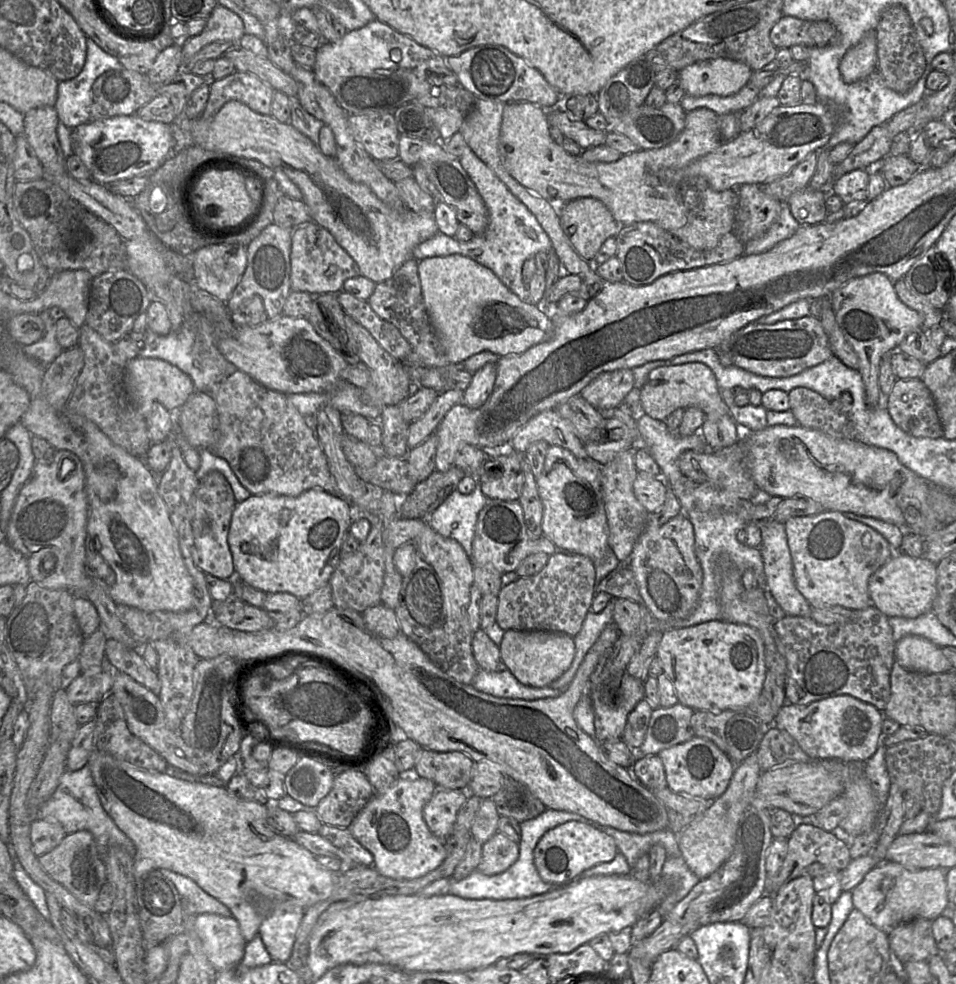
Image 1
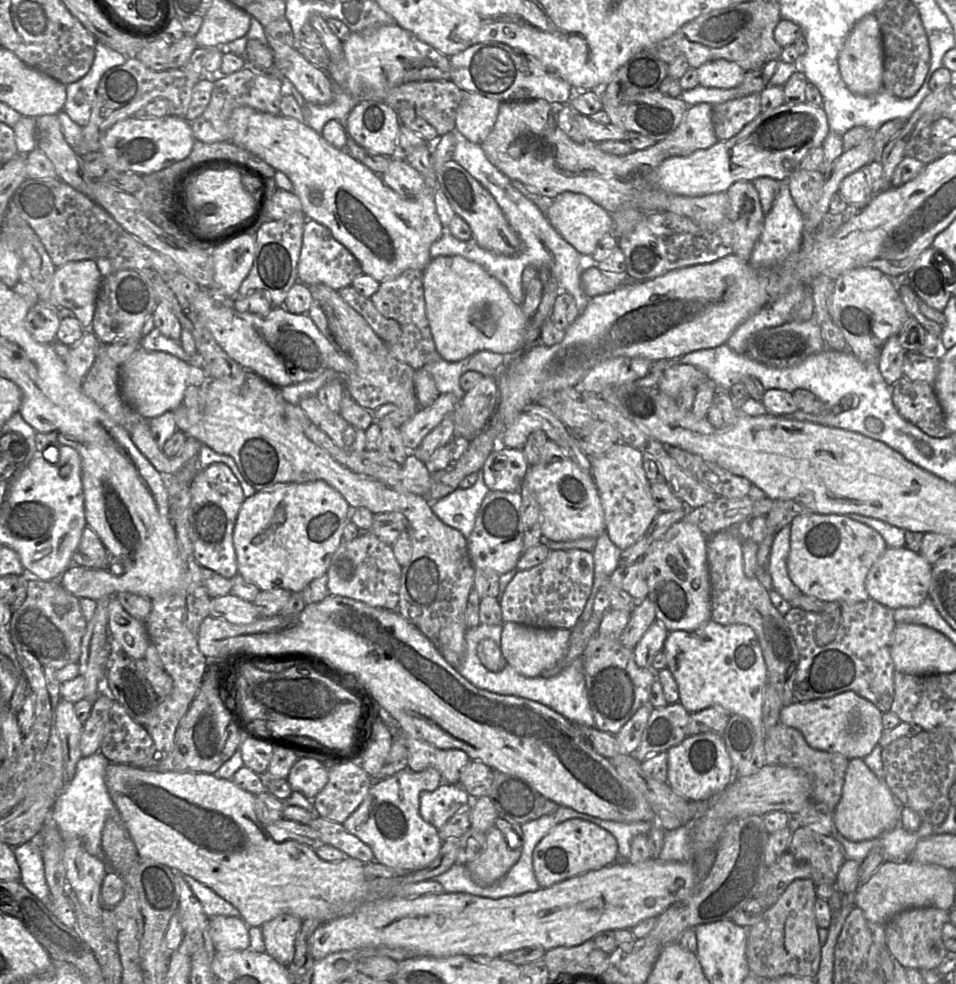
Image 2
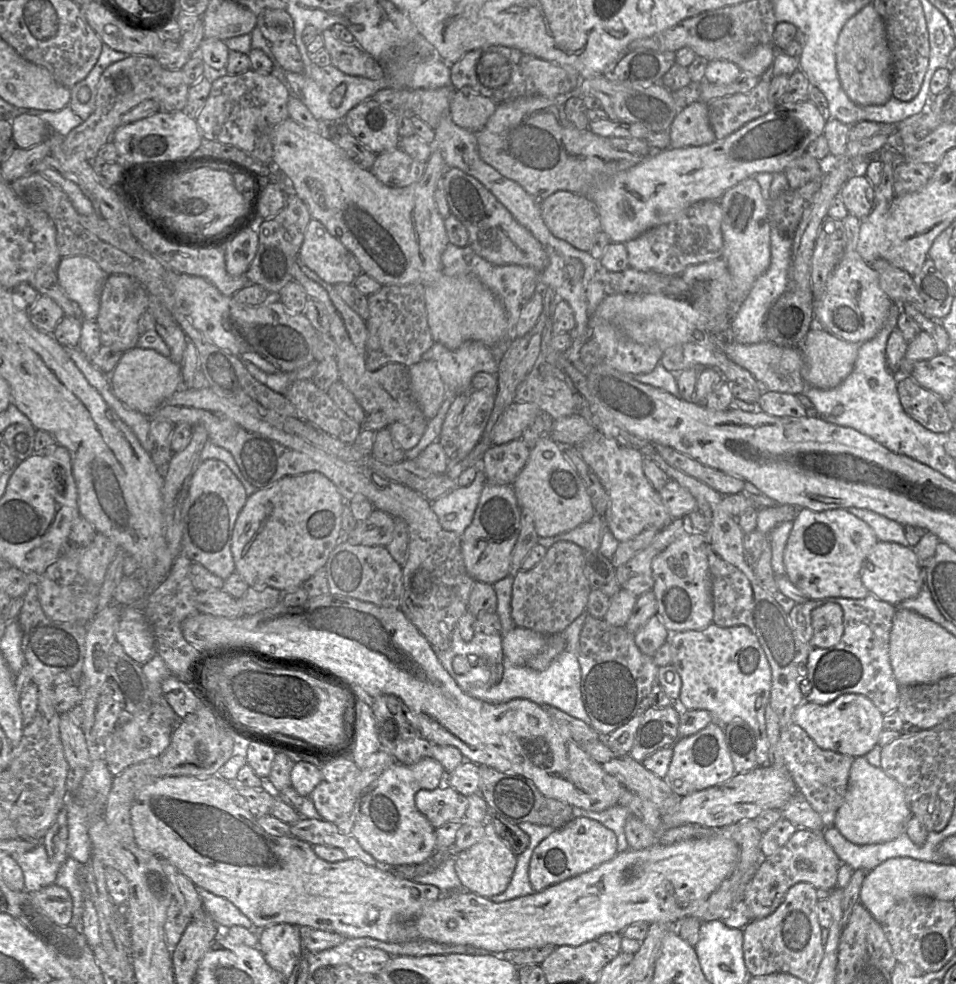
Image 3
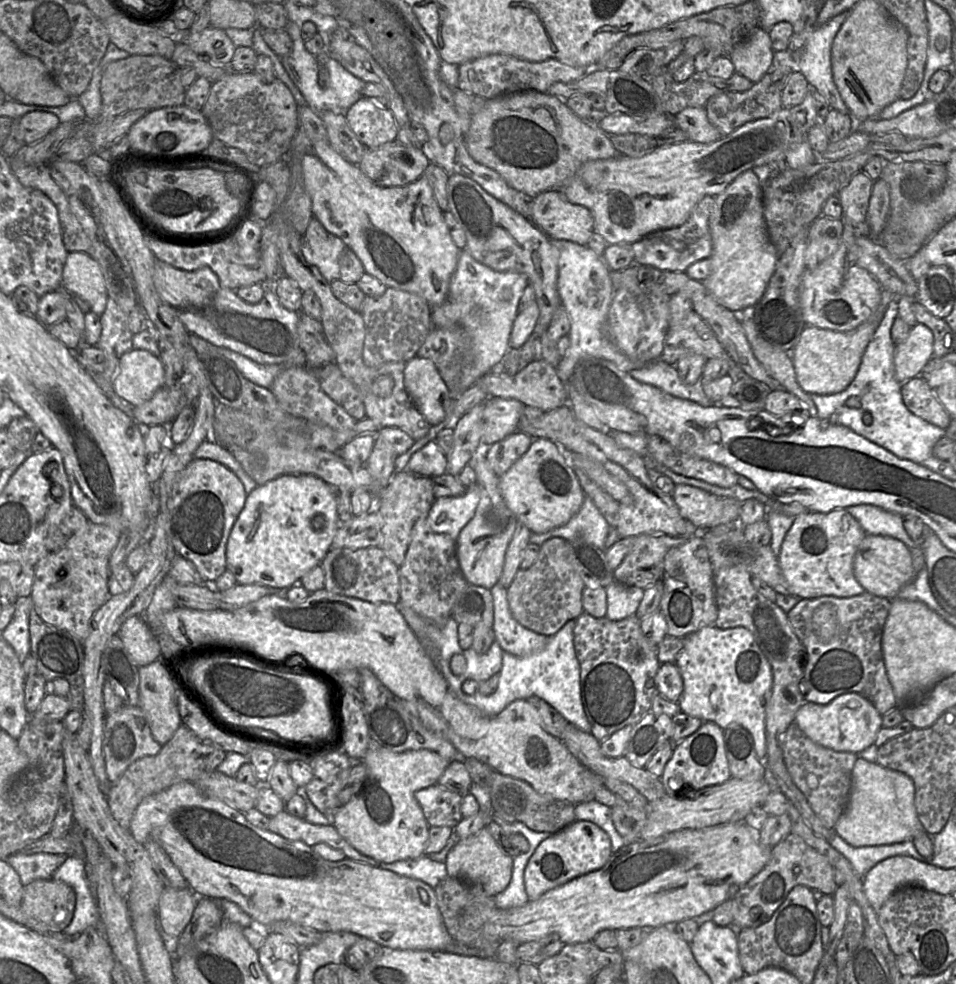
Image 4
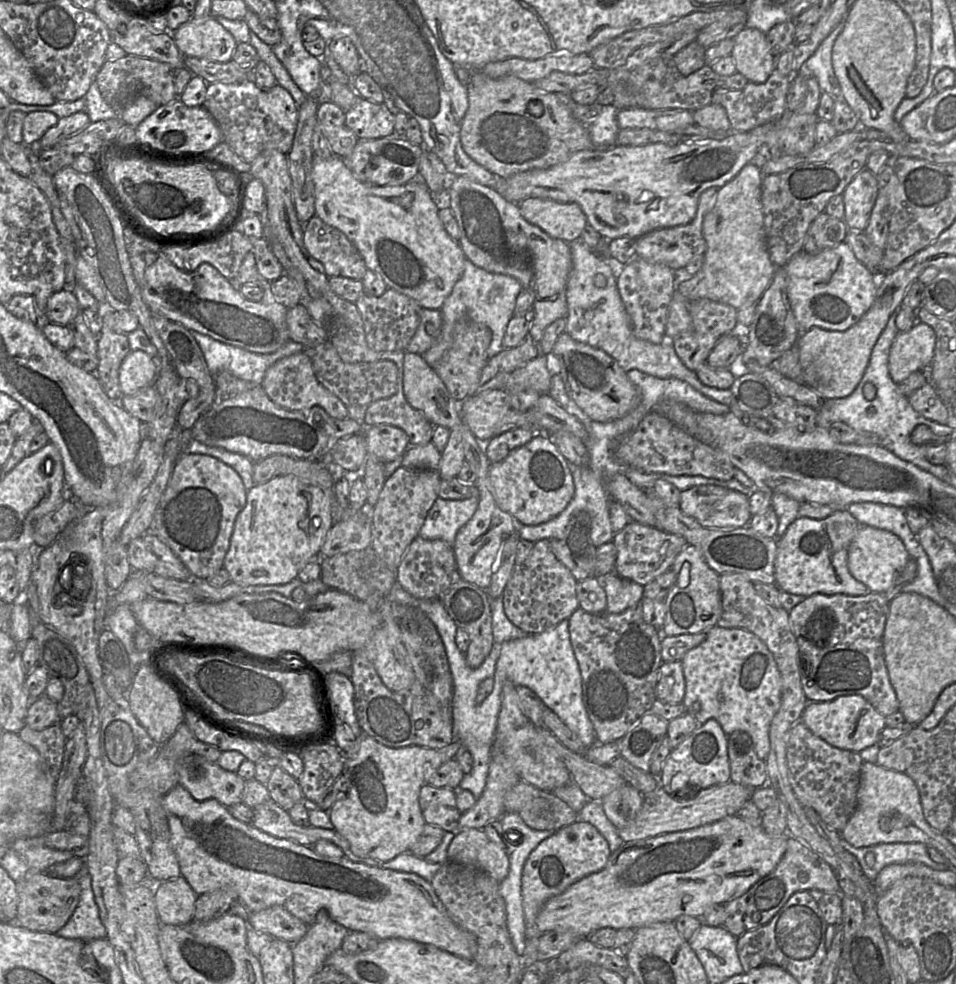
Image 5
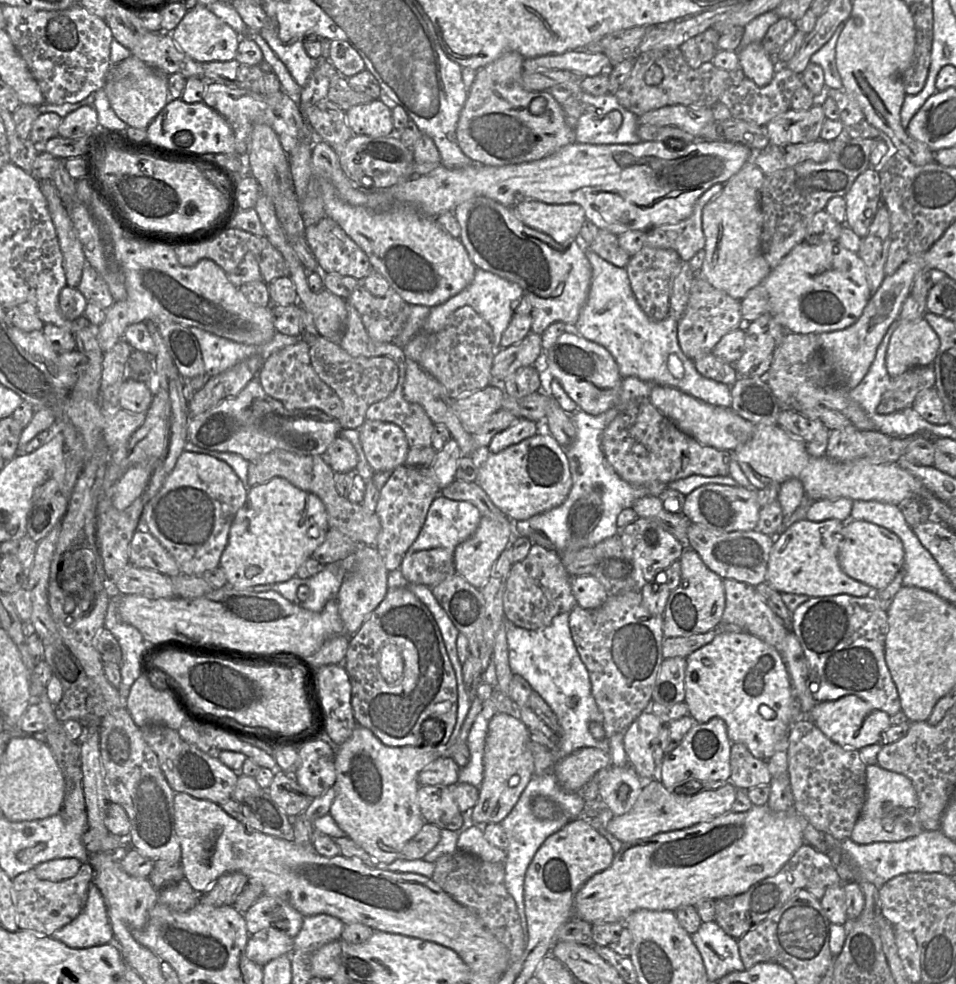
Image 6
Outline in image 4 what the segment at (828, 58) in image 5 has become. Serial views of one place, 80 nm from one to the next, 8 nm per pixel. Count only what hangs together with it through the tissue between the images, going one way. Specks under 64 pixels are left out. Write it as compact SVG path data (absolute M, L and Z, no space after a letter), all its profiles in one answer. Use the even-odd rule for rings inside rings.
M850 11L842 12L823 25L814 26L808 33L803 50L798 52L798 57L795 60L795 67L802 72L807 79L811 90L817 90L822 94L829 103L831 109L837 110L841 113L850 113L844 100L842 99L837 86L833 79L832 65L831 65L831 49L832 43L843 23L849 16Z

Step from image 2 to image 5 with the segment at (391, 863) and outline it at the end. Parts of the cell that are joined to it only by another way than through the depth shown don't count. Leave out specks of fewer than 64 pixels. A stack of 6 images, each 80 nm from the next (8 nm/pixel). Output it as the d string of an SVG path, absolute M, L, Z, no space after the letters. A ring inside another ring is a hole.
M362 733L351 748L343 752L342 774L349 781L349 790L346 798L335 802L328 810L334 829L348 841L351 850L363 858L385 863L409 852L426 824L419 804L421 787L462 748L459 741L441 749L390 748Z

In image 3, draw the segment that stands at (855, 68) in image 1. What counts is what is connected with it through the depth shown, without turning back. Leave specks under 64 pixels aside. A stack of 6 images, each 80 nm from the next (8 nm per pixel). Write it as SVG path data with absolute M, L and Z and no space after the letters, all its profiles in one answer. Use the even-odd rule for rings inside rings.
M873 3L863 7L842 28L836 43L836 66L841 85L858 105L882 105L893 97L892 55L883 19Z

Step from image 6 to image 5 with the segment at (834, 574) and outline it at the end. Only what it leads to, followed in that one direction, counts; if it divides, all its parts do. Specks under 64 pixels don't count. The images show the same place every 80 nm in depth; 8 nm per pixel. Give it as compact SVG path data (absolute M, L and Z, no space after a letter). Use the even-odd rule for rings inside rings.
M847 509L835 511L824 519L797 518L787 528L784 535L777 540L777 552L774 561L775 585L780 591L794 595L809 597L814 594L848 596L862 596L869 589L860 581L856 580L848 569L848 549L860 524L848 512Z

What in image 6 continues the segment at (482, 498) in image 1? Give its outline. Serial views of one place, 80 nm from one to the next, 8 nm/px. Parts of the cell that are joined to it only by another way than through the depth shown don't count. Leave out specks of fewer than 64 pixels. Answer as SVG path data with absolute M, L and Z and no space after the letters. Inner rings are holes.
M438 495L429 507L425 523L406 554L434 548L453 551L477 530L481 514L467 501L454 501Z

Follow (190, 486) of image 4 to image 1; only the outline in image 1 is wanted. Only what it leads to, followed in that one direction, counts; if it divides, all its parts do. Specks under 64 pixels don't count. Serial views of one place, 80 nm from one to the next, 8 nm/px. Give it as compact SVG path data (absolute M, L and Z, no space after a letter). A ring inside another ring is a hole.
M211 471L200 480L194 494L194 562L204 574L223 580L233 580L236 576L232 553L228 543L232 514L236 506L233 490L219 471Z

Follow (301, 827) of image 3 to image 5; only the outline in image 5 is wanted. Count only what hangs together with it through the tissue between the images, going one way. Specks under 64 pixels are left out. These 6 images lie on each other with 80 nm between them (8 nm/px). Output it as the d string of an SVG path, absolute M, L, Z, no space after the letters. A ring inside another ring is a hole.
M272 799L253 807L252 825L272 836L295 841L301 845L312 846L319 840L328 840L340 847L344 855L353 862L381 868L381 862L372 858L356 855L348 841L335 829L324 829L295 824L288 811L281 808Z

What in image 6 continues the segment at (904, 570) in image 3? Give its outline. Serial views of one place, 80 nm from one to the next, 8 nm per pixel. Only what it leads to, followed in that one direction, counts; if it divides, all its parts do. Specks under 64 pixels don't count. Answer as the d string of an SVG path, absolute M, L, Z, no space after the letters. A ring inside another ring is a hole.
M849 519L844 522L838 561L841 570L849 577L870 586L874 591L884 589L902 570L905 551L900 538L876 524Z

